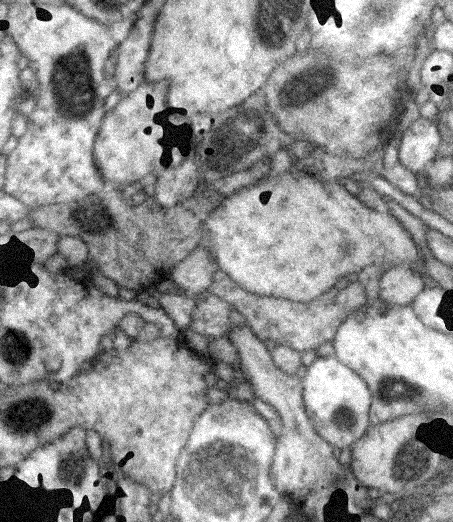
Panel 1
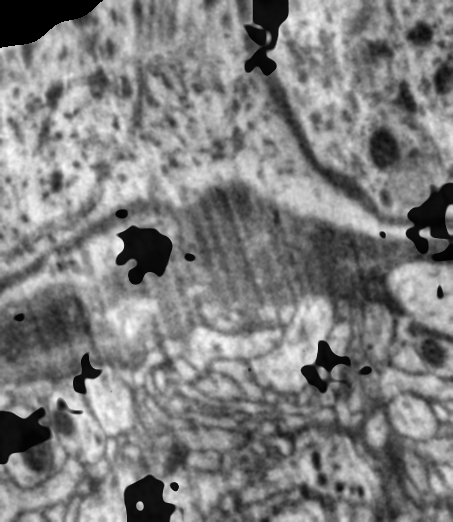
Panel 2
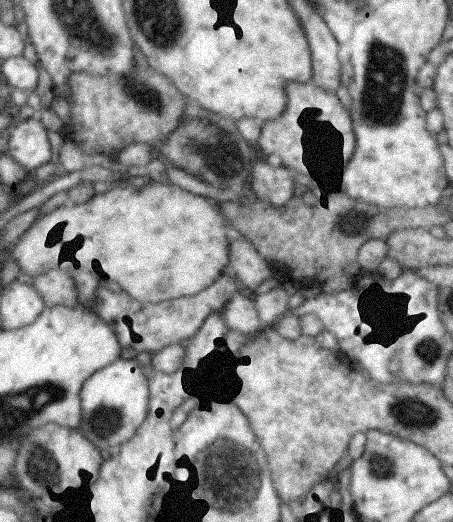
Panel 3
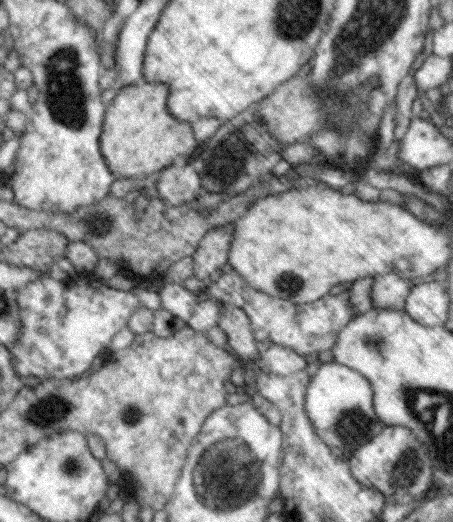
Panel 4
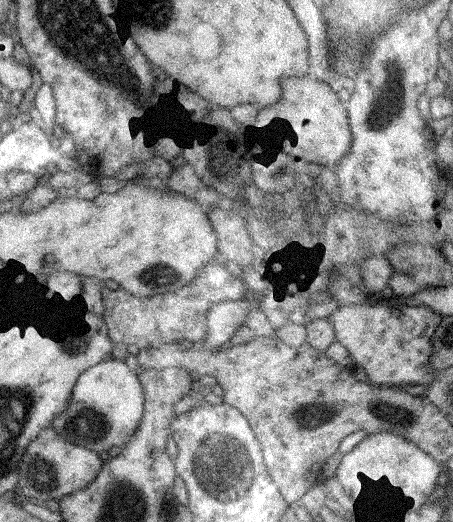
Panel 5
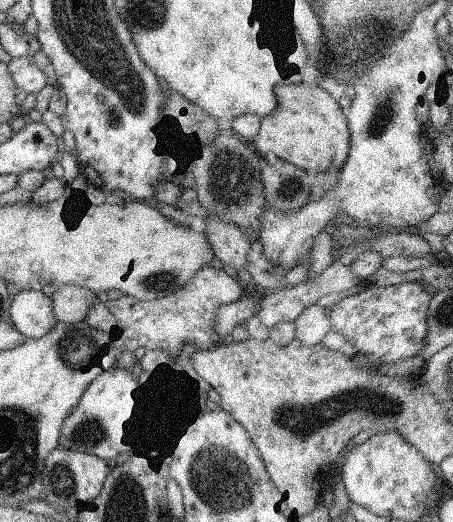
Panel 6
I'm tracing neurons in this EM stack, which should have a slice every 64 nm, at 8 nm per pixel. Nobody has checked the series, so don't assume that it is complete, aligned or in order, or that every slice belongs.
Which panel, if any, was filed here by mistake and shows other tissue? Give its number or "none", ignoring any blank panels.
2

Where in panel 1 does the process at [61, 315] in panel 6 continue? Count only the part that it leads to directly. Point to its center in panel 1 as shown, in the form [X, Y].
[398, 288]

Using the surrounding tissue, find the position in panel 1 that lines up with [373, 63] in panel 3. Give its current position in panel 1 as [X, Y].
[82, 67]

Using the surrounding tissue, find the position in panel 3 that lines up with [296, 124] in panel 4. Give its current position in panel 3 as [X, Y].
[156, 124]

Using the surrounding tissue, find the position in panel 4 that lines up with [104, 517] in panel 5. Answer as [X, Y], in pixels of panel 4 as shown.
[345, 518]

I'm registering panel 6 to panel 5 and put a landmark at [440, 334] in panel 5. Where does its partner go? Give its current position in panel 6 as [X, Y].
[440, 306]

